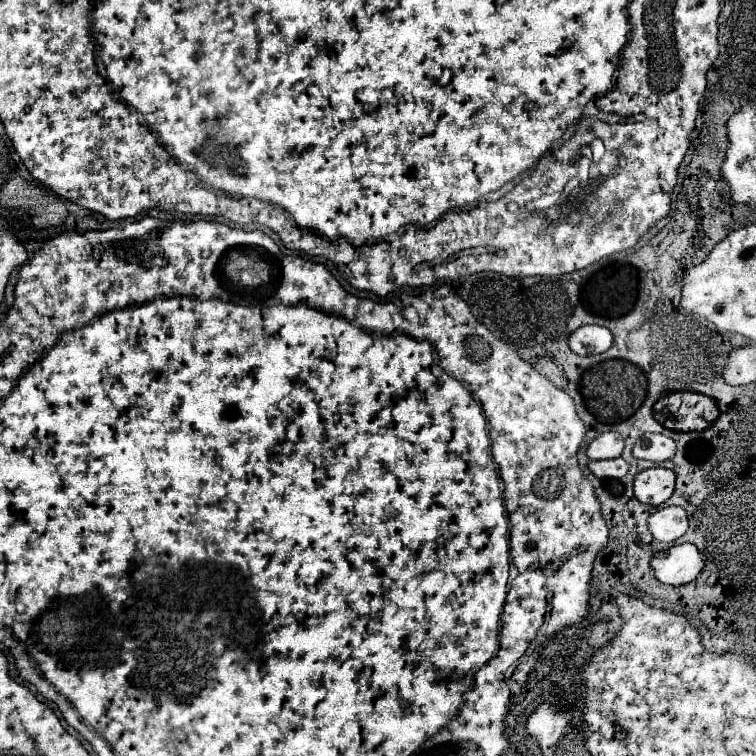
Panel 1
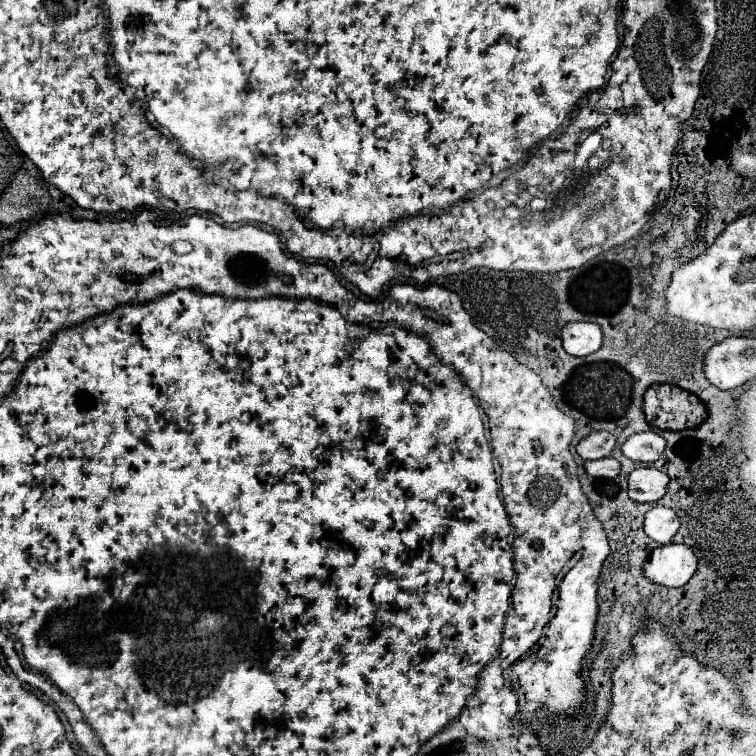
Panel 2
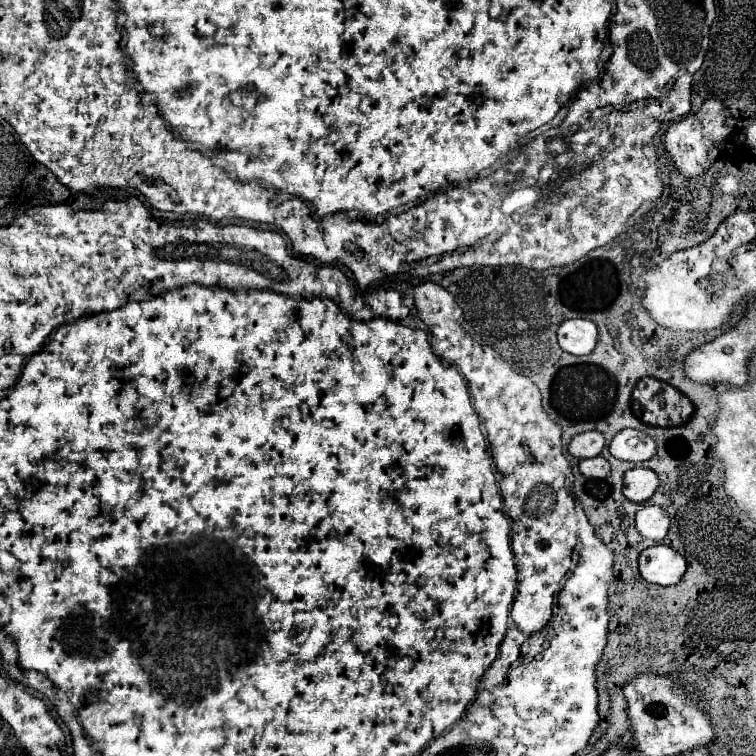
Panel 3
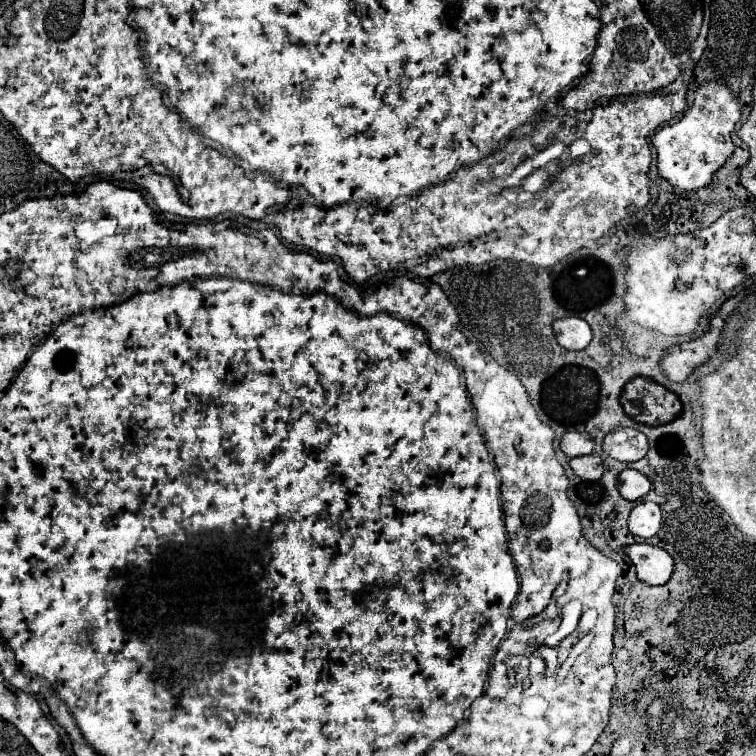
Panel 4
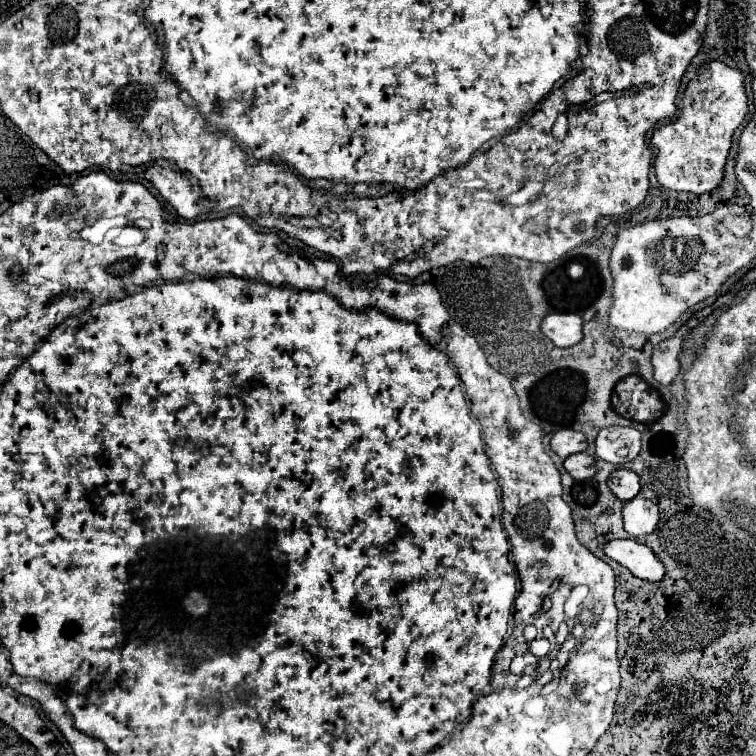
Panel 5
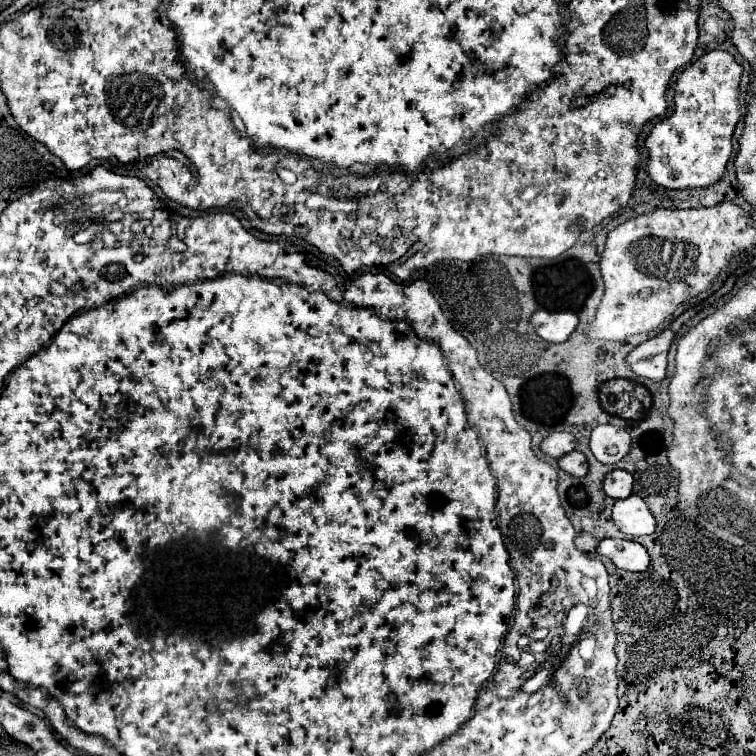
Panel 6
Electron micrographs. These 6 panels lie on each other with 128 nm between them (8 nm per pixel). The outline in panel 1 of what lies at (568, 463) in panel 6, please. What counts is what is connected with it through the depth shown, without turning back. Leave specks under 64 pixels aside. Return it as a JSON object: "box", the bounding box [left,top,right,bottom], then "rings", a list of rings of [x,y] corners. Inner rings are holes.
{"box":[588,458,628,478],"rings":[[[612,458],[612,460],[596,460],[590,462],[588,468],[598,478],[622,478],[628,474],[628,462],[624,458]]]}

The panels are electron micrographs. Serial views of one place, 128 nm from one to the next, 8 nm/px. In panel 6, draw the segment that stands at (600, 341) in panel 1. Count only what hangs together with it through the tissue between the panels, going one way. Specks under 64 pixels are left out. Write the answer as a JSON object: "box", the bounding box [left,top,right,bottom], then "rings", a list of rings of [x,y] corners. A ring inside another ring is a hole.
{"box":[530,310,578,344],"rings":[[[538,310],[530,318],[532,326],[536,328],[536,334],[552,344],[566,342],[572,332],[578,326],[578,316],[574,312],[550,312],[550,310]]]}

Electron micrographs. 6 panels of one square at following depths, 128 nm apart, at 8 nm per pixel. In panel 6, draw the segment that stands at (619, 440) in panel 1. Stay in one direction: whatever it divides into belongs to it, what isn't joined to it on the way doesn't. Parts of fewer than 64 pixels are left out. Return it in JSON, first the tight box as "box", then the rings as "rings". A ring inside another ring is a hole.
{"box":[540,432,578,458],"rings":[[[554,432],[540,444],[540,450],[552,458],[562,458],[568,452],[574,452],[576,446],[578,440],[572,432]]]}

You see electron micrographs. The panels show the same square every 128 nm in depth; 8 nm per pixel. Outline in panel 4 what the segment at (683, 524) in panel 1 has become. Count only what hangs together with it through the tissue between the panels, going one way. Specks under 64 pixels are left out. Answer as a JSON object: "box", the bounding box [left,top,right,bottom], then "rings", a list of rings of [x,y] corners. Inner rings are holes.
{"box":[628,502,662,538],"rings":[[[640,502],[632,508],[628,528],[640,538],[652,538],[662,528],[662,512],[654,502]]]}

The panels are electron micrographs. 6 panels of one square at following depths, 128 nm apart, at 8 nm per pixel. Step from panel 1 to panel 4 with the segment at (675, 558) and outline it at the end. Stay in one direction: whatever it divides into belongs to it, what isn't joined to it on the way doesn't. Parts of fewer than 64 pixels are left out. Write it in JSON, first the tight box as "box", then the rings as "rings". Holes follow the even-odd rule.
{"box":[626,542,674,586],"rings":[[[640,542],[640,544],[628,546],[626,554],[632,558],[636,566],[638,580],[650,586],[666,584],[674,572],[674,560],[664,548]]]}

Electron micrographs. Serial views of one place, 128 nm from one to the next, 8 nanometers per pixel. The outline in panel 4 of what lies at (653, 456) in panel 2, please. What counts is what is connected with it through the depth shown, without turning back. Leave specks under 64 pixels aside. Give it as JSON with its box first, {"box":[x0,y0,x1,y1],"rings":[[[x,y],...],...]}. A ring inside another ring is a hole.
{"box":[604,428,648,462],"rings":[[[616,428],[604,438],[604,452],[620,462],[636,462],[648,452],[648,438],[636,428]]]}

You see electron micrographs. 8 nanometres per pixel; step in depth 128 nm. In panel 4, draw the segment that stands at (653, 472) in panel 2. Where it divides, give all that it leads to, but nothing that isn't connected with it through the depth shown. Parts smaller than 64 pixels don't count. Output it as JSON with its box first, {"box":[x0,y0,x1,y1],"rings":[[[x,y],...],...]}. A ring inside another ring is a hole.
{"box":[618,468,652,502],"rings":[[[626,468],[618,476],[618,490],[620,490],[622,498],[626,498],[630,502],[636,502],[636,500],[644,498],[650,492],[650,488],[652,488],[652,484],[650,484],[648,476],[644,476],[638,470]]]}

